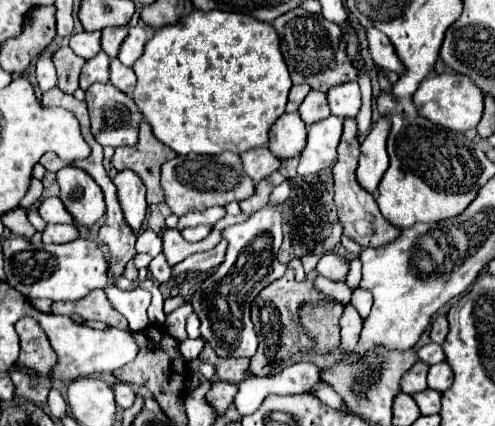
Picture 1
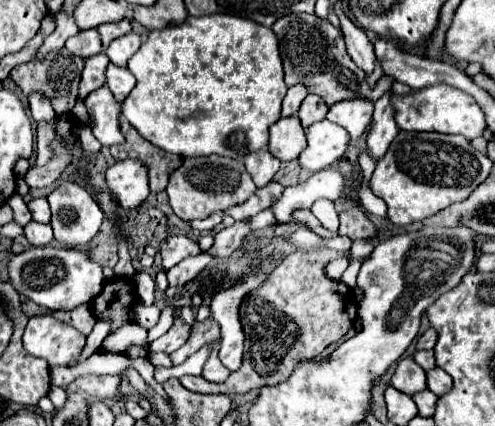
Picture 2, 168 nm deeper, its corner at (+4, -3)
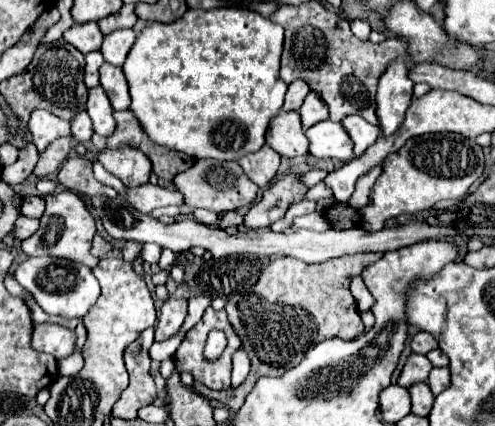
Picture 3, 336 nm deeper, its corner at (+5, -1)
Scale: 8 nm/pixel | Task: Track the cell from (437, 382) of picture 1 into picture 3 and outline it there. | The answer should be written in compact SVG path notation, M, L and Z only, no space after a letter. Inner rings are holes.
M448 367L432 369L432 373L428 377L428 385L430 385L434 395L440 395L450 385L450 369Z

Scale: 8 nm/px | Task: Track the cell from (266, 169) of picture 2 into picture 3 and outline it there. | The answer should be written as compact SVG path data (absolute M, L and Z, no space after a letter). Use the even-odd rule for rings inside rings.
M264 145L262 149L258 149L256 153L250 153L246 157L242 157L238 161L244 169L244 173L258 185L258 187L266 187L276 171L278 171L278 165L280 165L280 155L270 149L268 145Z

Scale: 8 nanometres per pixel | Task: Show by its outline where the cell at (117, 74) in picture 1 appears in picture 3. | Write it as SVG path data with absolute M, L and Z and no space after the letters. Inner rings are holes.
M104 63L100 67L100 85L106 91L114 109L128 109L130 95L128 95L128 83L122 73L122 67Z

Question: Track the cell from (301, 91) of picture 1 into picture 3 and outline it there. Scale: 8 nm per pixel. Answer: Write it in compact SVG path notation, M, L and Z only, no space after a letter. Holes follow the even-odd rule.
M294 81L288 85L288 93L286 93L286 99L284 99L284 111L296 111L302 107L304 103L304 97L310 93L310 87L304 83L304 81Z

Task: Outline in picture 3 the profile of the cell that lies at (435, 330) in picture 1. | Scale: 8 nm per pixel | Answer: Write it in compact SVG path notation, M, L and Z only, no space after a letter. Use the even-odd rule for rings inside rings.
M426 331L416 333L410 345L412 345L412 351L414 351L414 353L422 353L422 355L426 355L428 351L438 349L438 341L434 339L434 335L430 335L430 333L426 333Z

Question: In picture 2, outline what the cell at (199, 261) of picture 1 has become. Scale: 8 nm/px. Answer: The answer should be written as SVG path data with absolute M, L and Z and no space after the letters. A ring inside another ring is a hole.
M239 221L235 223L233 227L227 227L227 229L221 229L217 235L215 235L215 245L209 249L209 253L213 257L229 257L237 245L251 233L251 227L247 221Z

